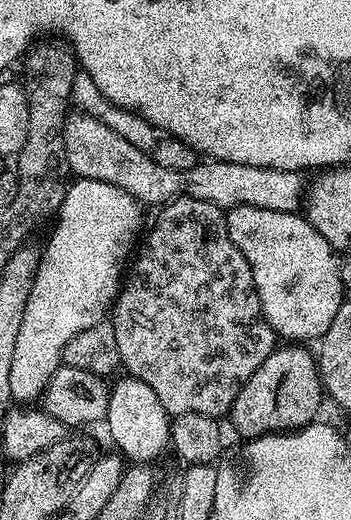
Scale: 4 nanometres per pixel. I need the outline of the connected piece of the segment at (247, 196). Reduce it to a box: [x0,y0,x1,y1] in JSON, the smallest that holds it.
[64,113,306,211]

